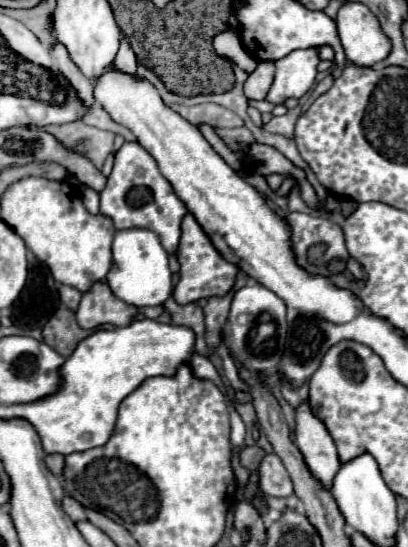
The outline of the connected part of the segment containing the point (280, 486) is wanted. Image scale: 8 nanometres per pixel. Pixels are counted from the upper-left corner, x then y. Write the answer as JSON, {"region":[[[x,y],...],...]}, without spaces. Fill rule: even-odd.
{"region":[[[265,454],[259,466],[259,484],[267,496],[291,496],[291,478],[277,454]]]}

